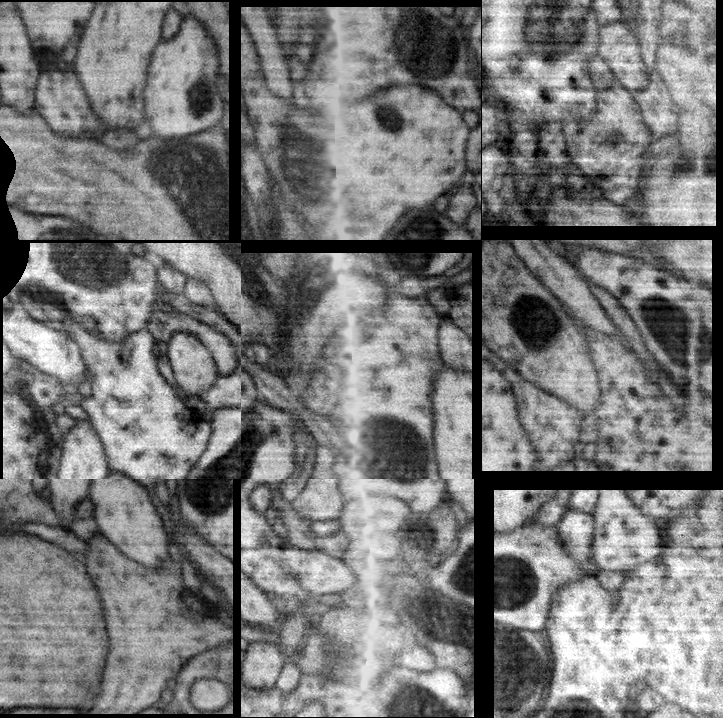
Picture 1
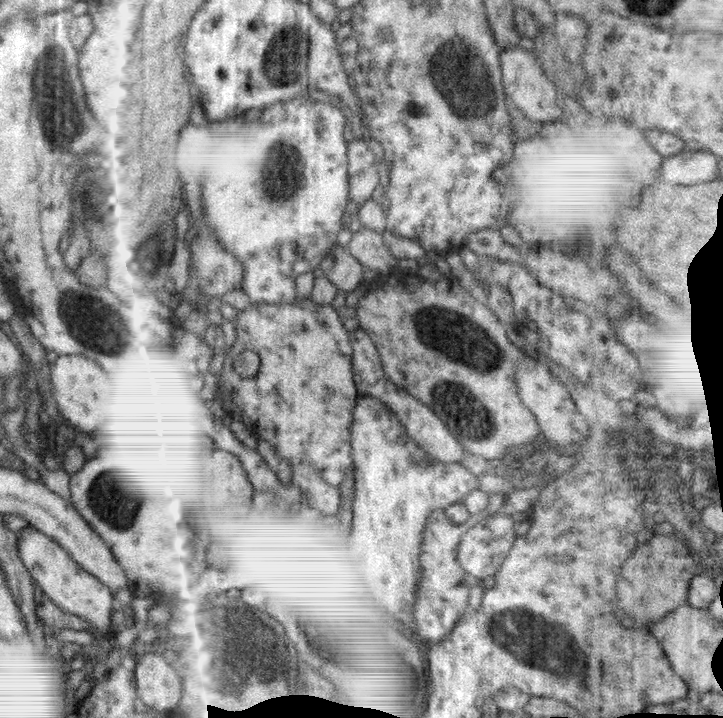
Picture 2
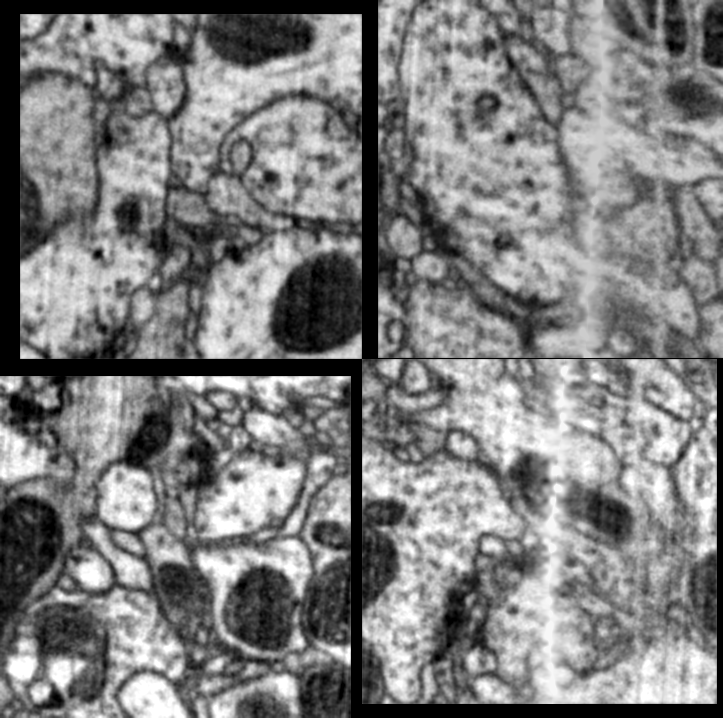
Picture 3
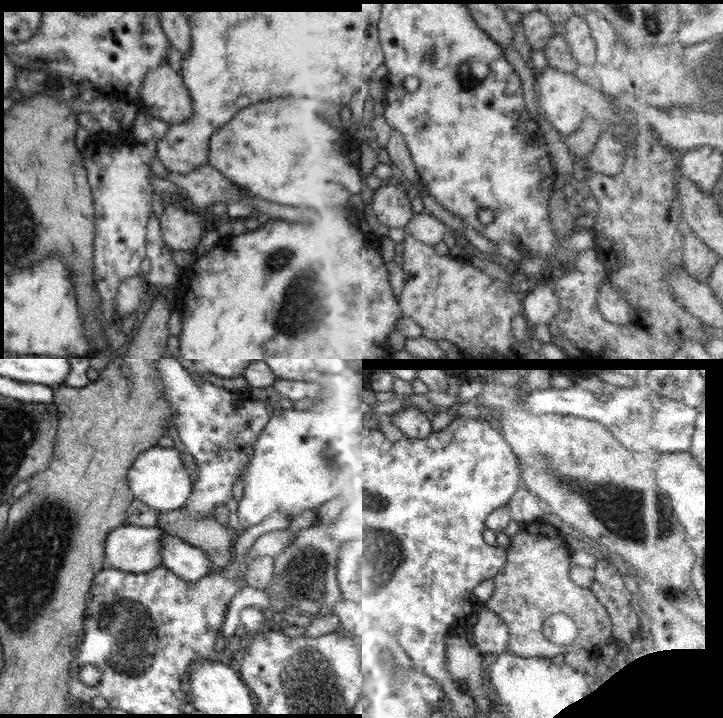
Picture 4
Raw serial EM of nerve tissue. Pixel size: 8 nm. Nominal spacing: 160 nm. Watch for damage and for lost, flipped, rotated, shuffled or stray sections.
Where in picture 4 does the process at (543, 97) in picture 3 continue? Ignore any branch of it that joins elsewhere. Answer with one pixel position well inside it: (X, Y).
(490, 18)

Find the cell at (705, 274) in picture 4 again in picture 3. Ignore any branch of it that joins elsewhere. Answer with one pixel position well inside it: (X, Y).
(702, 276)

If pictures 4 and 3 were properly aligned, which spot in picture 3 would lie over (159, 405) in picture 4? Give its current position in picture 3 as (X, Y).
(128, 431)

